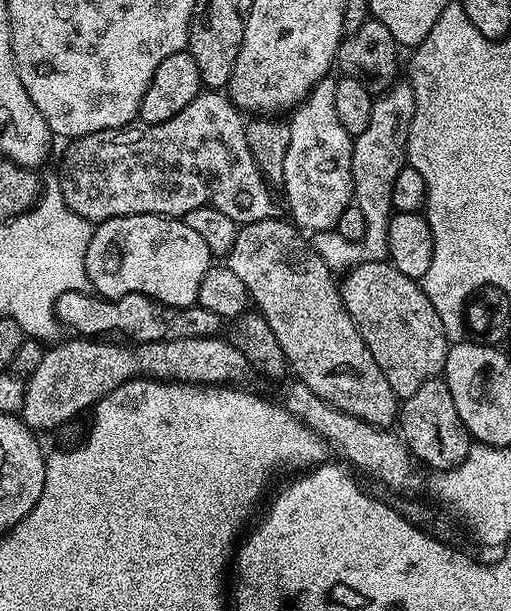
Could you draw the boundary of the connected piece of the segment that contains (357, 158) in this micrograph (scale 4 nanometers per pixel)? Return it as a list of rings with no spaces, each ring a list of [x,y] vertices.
[[[399,80],[383,94],[375,98],[373,116],[369,116],[369,128],[353,138],[353,188],[354,205],[365,212],[365,236],[359,242],[345,240],[337,232],[323,232],[313,242],[313,249],[325,260],[332,272],[346,272],[357,265],[369,261],[384,261],[389,244],[389,224],[391,223],[391,201],[393,200],[393,180],[397,172],[407,165],[407,141],[409,128],[415,115],[415,93],[410,81]]]

